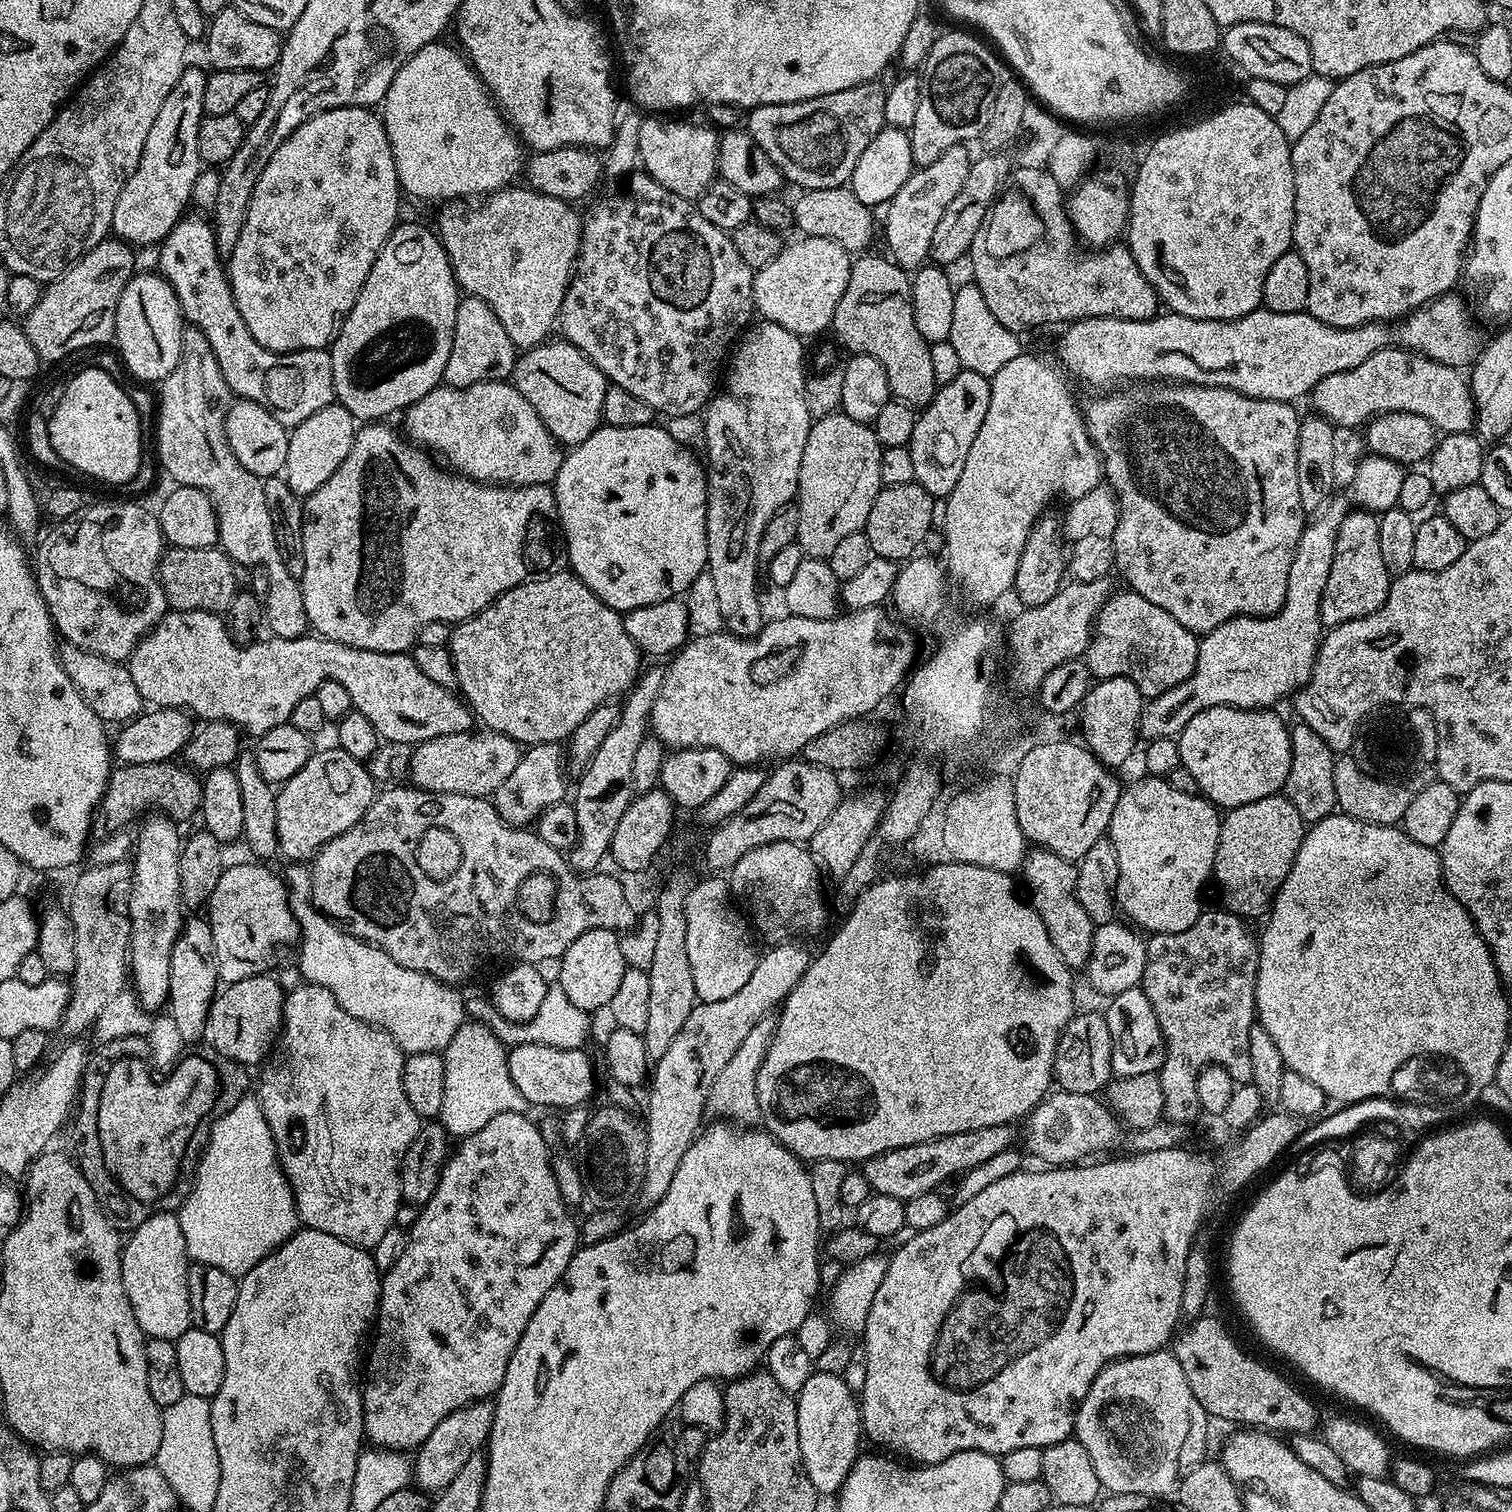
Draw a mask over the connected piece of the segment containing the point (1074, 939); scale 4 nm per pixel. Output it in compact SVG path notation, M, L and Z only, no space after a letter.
M1033 847L1025 855L1022 865L1032 909L1042 918L1046 934L1050 934L1050 942L1054 942L1054 950L1058 950L1062 962L1073 970L1083 969L1087 965L1094 931L1090 914L1082 910L1082 902L1078 902L1076 897L1076 870L1077 865L1073 861L1038 847Z

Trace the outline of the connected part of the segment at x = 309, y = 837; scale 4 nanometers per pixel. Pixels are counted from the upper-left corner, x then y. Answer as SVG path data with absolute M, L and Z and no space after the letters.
M331 746L325 752L313 751L312 756L290 779L279 785L276 792L276 805L278 806L278 849L279 855L285 856L288 862L308 862L316 855L322 845L338 838L350 826L354 826L366 814L372 805L374 795L374 781L367 767L361 761L350 758L346 750L339 746Z

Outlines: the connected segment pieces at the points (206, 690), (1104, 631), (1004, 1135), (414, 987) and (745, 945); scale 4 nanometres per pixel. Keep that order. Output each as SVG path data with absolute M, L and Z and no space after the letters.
M169 610L152 627L152 631L136 643L136 649L128 657L126 667L130 678L134 678L134 686L138 686L138 694L145 705L183 708L193 717L201 716L199 719L204 722L229 720L247 735L249 732L252 738L259 738L266 734L266 730L274 730L274 726L289 723L294 706L298 706L302 698L315 696L318 686L322 686L322 682L327 680L342 682L342 686L346 686L353 709L366 714L366 718L374 722L374 730L378 730L381 741L406 742L415 746L442 734L473 731L472 709L453 689L443 688L433 679L426 678L422 670L418 670L411 655L362 650L315 634L305 634L293 640L281 636L267 639L241 646L232 639L223 615Z
M1113 591L1096 615L1094 631L1086 651L1088 670L1096 680L1118 678L1119 676L1130 678L1145 698L1166 694L1166 690L1170 690L1174 686L1178 686L1178 682L1186 682L1186 678L1190 678L1190 674L1198 662L1200 640L1197 633L1186 630L1186 626L1182 626L1182 622L1177 622L1171 614L1166 614L1166 610L1162 610L1162 606L1154 606L1154 602L1146 602L1146 598L1142 598L1142 594L1137 592L1123 591Z
M1012 1124L982 1126L982 1130L962 1130L962 1134L950 1134L934 1138L930 1142L918 1142L914 1146L902 1146L880 1156L872 1156L863 1161L862 1171L866 1182L870 1182L873 1192L890 1194L890 1198L905 1201L918 1194L935 1192L951 1176L960 1176L963 1172L972 1172L983 1164L1000 1156L1012 1143L1017 1143L1018 1132Z
M292 866L286 875L288 885L288 904L292 908L298 926L300 927L300 972L303 979L310 984L317 984L330 994L354 1018L362 1022L372 1024L388 1032L398 1042L398 1046L405 1054L413 1052L438 1052L443 1053L455 1032L466 1023L466 1000L460 997L455 987L444 984L438 978L430 978L430 974L422 974L418 970L406 970L406 966L398 966L390 954L386 954L373 944L367 944L364 940L354 938L346 934L328 917L323 916L310 899L310 872L304 866Z
M720 874L709 876L709 880L697 879L686 898L686 955L690 958L690 970L694 974L697 1001L722 1002L722 998L730 998L730 994L746 986L750 974L754 974L758 951L756 952L756 944L752 941L753 929L743 911L734 903L729 881Z

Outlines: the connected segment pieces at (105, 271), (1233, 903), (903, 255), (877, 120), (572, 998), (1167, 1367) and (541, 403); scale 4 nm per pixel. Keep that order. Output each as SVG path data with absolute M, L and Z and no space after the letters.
M106 238L98 246L89 248L75 264L70 265L56 280L51 281L41 291L38 304L30 314L23 317L22 327L30 346L40 355L41 361L60 360L71 352L80 352L83 348L92 348L95 344L113 343L116 335L116 307L118 298L126 286L132 264L133 249L119 238Z
M1277 794L1270 798L1258 798L1258 802L1246 802L1246 806L1238 806L1237 808L1229 808L1223 813L1220 821L1220 833L1218 834L1218 850L1214 854L1214 866L1212 867L1211 879L1216 880L1216 888L1220 891L1220 900L1227 911L1232 912L1235 916L1241 918L1249 918L1248 916L1263 917L1265 913L1272 907L1272 900L1276 897L1276 891L1282 886L1282 882L1286 878L1286 874L1290 874L1290 866L1294 866L1294 858L1298 854L1298 846L1302 846L1302 838L1306 831L1306 822L1302 818L1302 814L1298 814L1298 810L1294 810L1294 802L1290 802L1287 796Z
M965 145L951 147L937 162L915 169L911 178L898 190L898 194L888 202L884 222L884 234L889 248L887 251L903 270L914 272L929 259L935 227L945 214L947 206L965 185L972 161L972 154L968 150Z
M869 82L802 102L763 104L747 113L746 130L766 150L770 162L778 166L789 185L797 184L800 190L839 188L851 181L862 150L886 126L883 112L886 98L884 84Z
M586 930L586 934L578 934L578 938L570 942L570 946L560 957L558 983L566 998L582 1011L595 1014L599 1008L600 1011L607 1009L610 998L614 998L618 991L626 967L624 948L620 945L620 940L621 937L610 930Z
M1161 1350L1150 1354L1138 1354L1137 1356L1124 1356L1120 1360L1114 1360L1100 1370L1098 1378L1090 1386L1086 1398L1076 1411L1076 1426L1074 1439L1086 1446L1086 1454L1090 1454L1090 1462L1094 1462L1094 1474L1098 1474L1101 1489L1112 1494L1138 1494L1139 1496L1151 1496L1164 1498L1177 1491L1178 1485L1184 1479L1184 1475L1205 1459L1204 1451L1208 1448L1208 1423L1210 1417L1202 1410L1198 1398L1194 1398L1194 1390L1190 1390L1190 1382L1186 1382L1186 1374L1182 1374L1182 1366L1178 1366L1178 1358L1171 1351Z
M556 338L521 351L516 357L516 367L512 369L510 380L522 398L526 398L526 402L538 410L538 418L542 418L546 430L550 430L561 445L575 446L586 442L586 438L601 427L604 419L602 402L606 399L610 382L602 370L598 370L598 366L594 366L594 362L582 354L582 350L567 340Z

